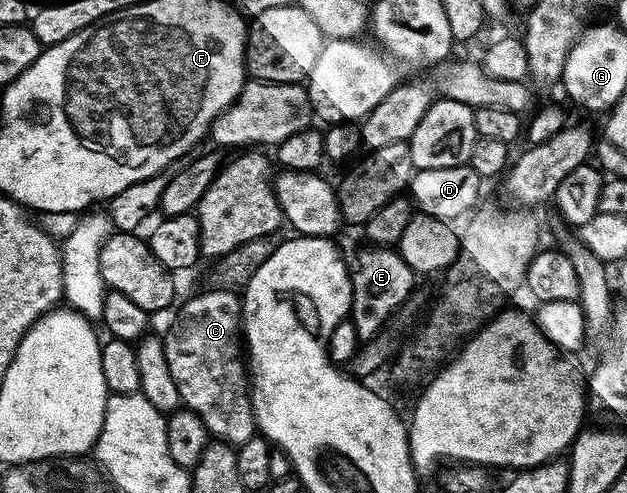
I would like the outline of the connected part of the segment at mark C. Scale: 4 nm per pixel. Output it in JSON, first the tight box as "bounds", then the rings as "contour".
{"bounds":[163,288,258,448],"contour":[[[208,288],[205,291],[181,308],[168,334],[163,335],[166,364],[170,364],[170,376],[174,376],[174,384],[178,384],[181,403],[198,415],[213,439],[239,448],[258,434],[252,411],[250,378],[242,357],[242,302],[231,289]]]}

